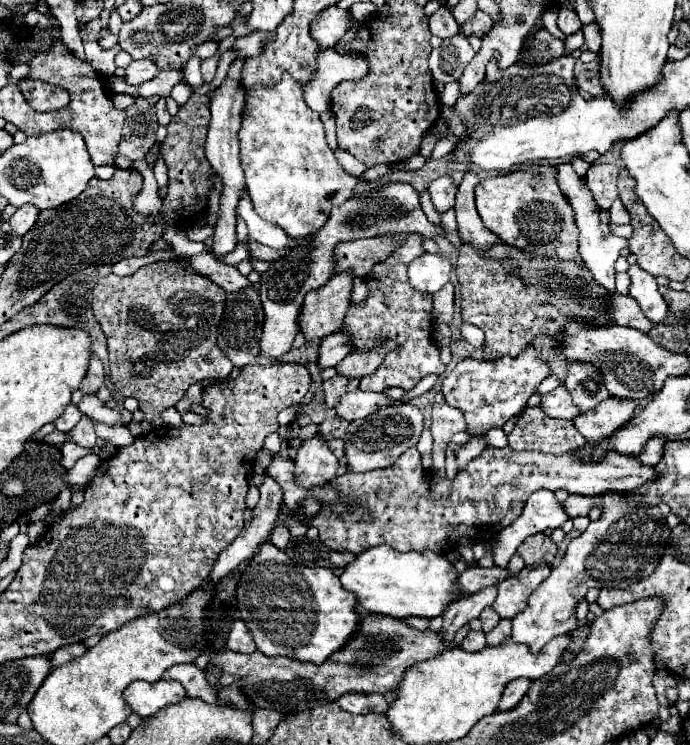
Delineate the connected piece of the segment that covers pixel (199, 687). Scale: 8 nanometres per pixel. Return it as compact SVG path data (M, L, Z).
M176 665L164 677L180 681L184 685L188 697L192 697L192 699L196 697L196 699L202 699L206 703L218 703L216 689L208 683L206 675L198 667L194 667L194 665Z

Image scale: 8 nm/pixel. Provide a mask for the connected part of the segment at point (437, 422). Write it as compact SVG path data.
M434 403L432 405L432 439L434 439L434 463L432 472L438 478L444 478L446 448L454 433L464 431L464 415L450 407L448 403Z

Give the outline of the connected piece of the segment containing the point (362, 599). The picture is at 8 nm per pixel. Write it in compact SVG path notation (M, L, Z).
M376 545L360 553L356 557L356 563L350 563L348 569L344 569L344 573L340 575L340 583L346 591L356 593L358 603L366 611L388 615L394 619L434 619L440 617L450 603L470 595L458 585L458 573L444 555L436 555L432 551L402 553L388 545Z

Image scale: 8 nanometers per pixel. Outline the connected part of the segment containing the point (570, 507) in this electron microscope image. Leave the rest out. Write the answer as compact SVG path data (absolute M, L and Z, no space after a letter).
M570 495L568 501L564 501L564 511L568 515L568 519L574 519L574 517L580 517L580 515L588 515L590 507L592 505L600 505L602 503L602 497L596 497L596 499L584 499L582 495Z

